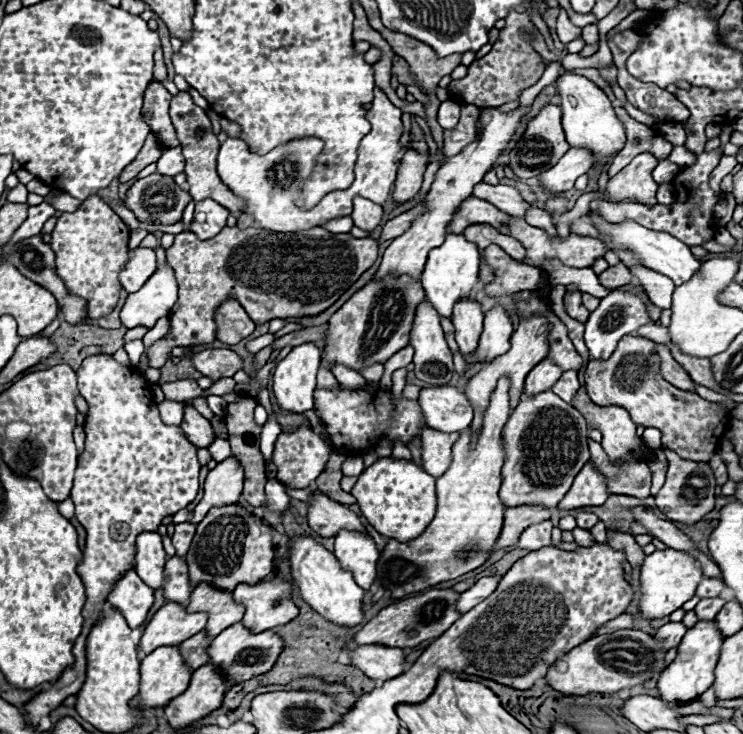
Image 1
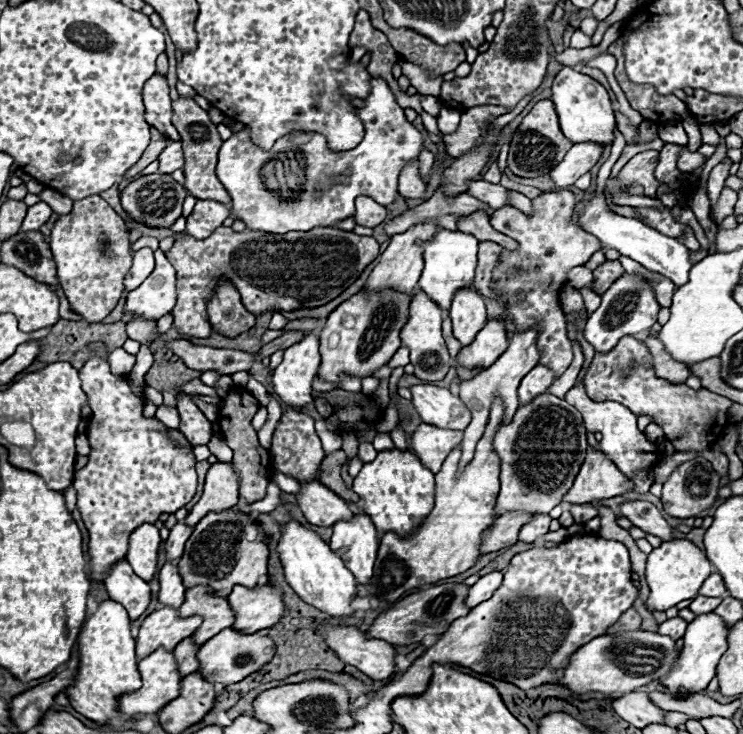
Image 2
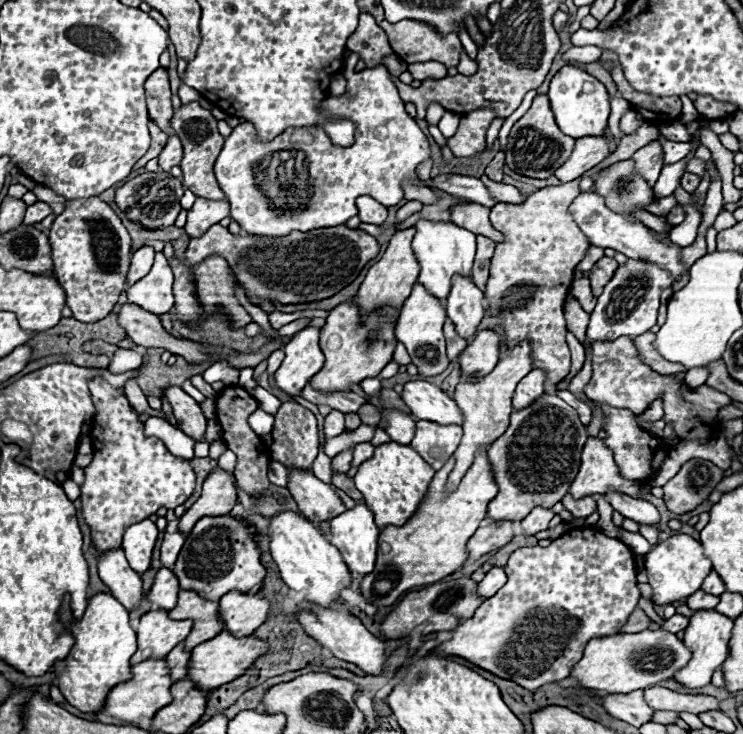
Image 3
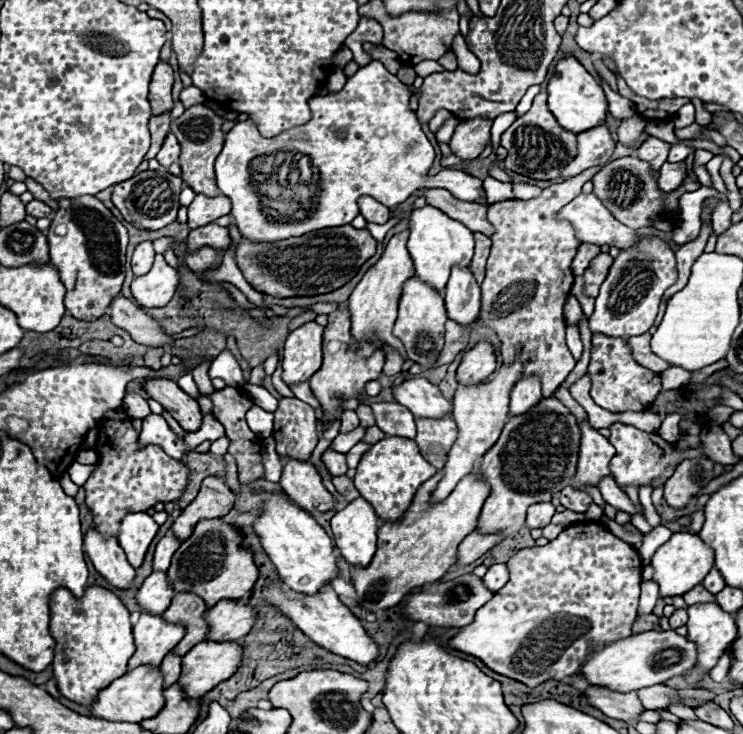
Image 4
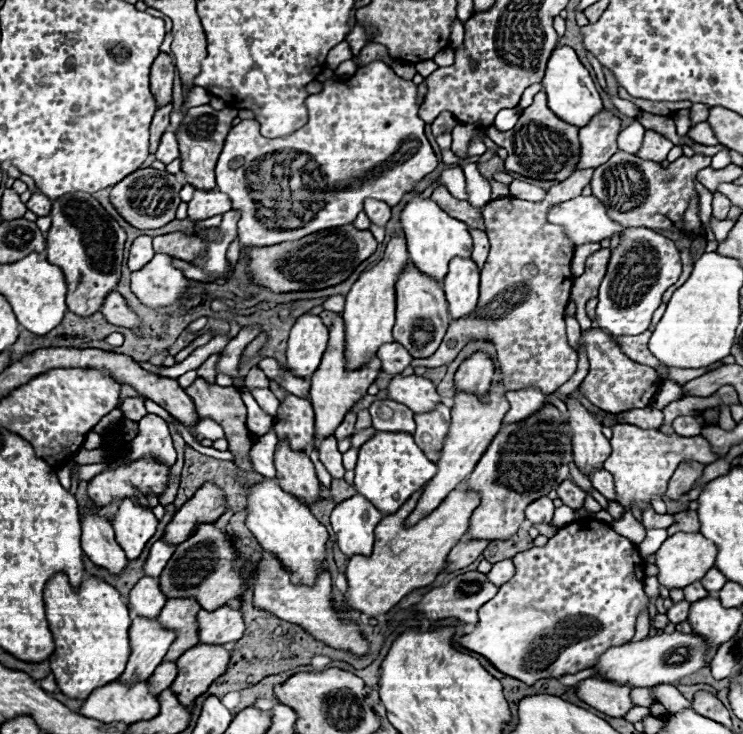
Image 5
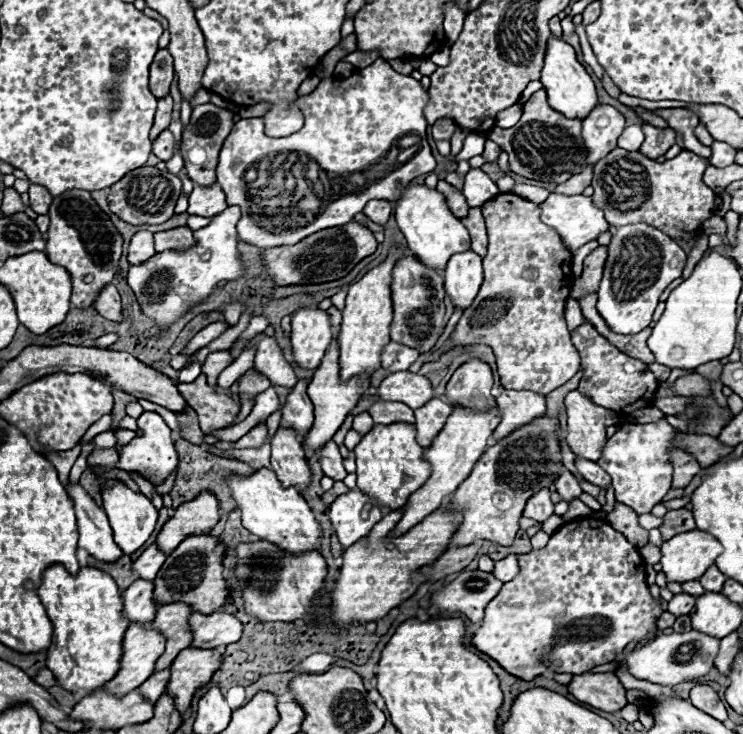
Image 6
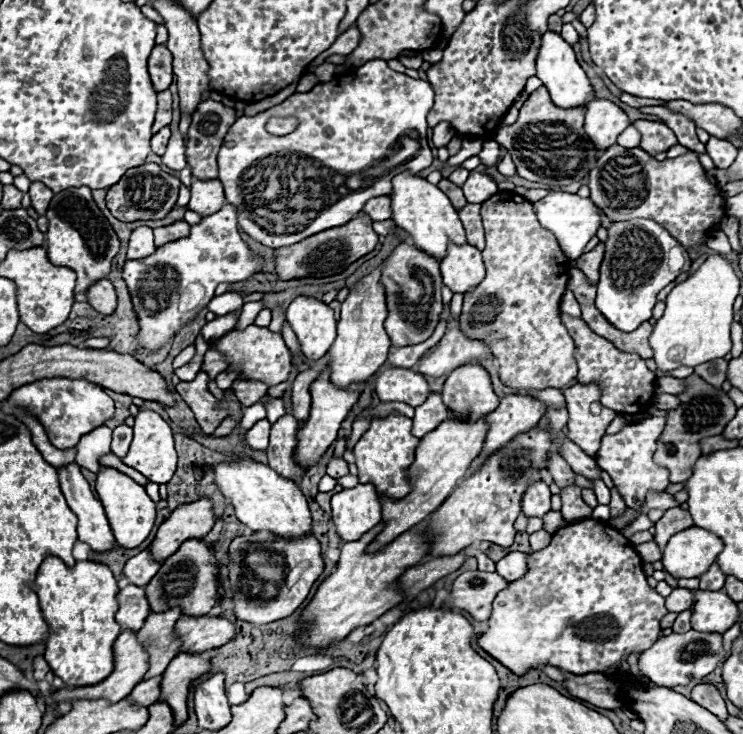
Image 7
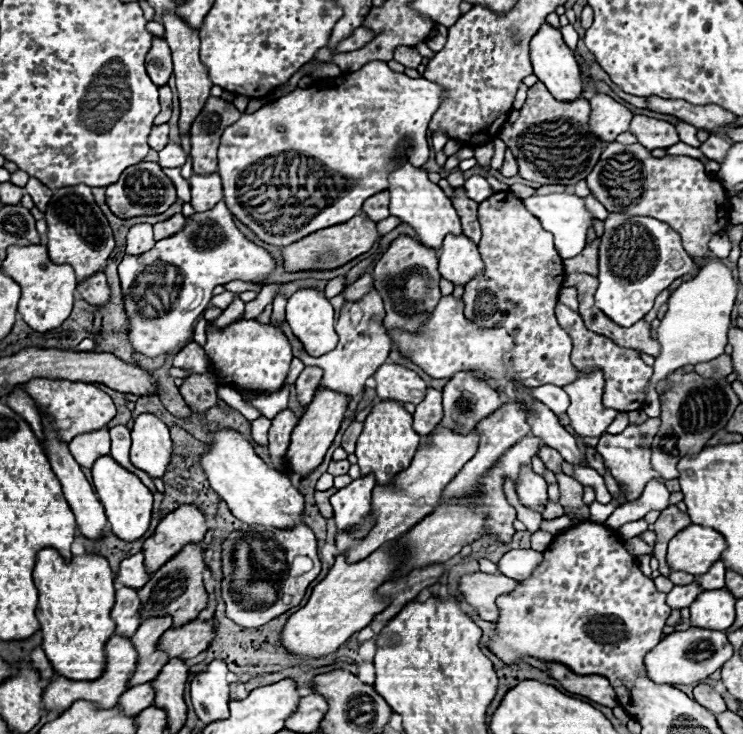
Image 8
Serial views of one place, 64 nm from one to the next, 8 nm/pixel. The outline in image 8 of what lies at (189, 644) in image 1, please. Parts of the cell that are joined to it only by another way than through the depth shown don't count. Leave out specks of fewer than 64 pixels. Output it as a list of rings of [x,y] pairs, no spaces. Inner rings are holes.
[[[146,682],[144,686],[134,686],[134,688],[128,688],[122,698],[120,698],[120,706],[124,708],[126,714],[138,714],[140,710],[152,706],[154,702],[154,690],[150,686],[150,682]]]

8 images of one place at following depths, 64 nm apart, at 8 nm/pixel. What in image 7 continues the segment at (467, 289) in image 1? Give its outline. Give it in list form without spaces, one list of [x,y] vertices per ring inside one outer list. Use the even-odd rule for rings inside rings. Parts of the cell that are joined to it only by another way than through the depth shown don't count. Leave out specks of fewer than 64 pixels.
[[[408,172],[396,174],[392,178],[394,194],[392,194],[392,220],[398,228],[406,230],[412,236],[412,244],[418,250],[424,250],[424,254],[432,254],[438,262],[444,260],[444,254],[448,252],[448,244],[464,244],[466,232],[458,218],[458,212],[452,208],[448,196],[436,188],[434,184],[426,182],[420,176],[410,176]]]

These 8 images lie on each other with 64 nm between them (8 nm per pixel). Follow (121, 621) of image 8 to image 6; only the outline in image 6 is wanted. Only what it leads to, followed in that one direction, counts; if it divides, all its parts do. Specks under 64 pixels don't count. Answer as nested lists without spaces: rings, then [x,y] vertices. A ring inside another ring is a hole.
[[[136,580],[128,586],[128,590],[122,594],[124,598],[124,616],[130,622],[152,622],[158,606],[152,602],[152,582],[150,580]]]

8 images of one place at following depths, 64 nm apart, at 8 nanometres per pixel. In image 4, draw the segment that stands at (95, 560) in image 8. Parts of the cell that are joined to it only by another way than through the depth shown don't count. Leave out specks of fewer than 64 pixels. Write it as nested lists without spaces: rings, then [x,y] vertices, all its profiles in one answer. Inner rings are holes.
[[[90,586],[80,600],[70,590],[60,588],[52,596],[50,610],[50,632],[58,644],[52,662],[58,690],[68,700],[90,708],[100,690],[128,672],[126,664],[136,650],[130,612],[114,592],[100,586]]]

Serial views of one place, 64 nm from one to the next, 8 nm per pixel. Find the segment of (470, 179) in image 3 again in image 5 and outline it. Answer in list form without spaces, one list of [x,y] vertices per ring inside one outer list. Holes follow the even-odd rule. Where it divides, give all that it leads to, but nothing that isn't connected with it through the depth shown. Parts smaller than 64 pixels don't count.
[[[446,168],[438,180],[434,180],[436,186],[446,186],[456,198],[460,200],[468,200],[468,192],[466,192],[466,178],[462,168]]]

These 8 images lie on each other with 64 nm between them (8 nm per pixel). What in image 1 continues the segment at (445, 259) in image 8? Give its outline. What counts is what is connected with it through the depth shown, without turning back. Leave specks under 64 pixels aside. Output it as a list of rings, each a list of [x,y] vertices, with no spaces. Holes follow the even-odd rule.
[[[460,300],[454,306],[452,322],[456,326],[456,342],[464,356],[472,356],[478,348],[478,340],[482,334],[484,312],[476,300]]]

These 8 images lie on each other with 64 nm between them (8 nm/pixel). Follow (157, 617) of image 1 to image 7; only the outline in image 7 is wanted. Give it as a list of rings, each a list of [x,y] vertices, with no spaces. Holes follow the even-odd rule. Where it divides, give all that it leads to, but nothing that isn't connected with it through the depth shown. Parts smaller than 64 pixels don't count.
[[[124,630],[118,638],[116,638],[116,644],[114,644],[114,672],[100,684],[94,684],[94,686],[84,686],[84,688],[60,688],[58,692],[54,692],[50,696],[50,702],[74,702],[76,698],[78,700],[86,700],[86,698],[106,698],[110,702],[118,702],[122,698],[126,698],[136,684],[140,684],[144,680],[144,674],[146,674],[146,666],[148,666],[148,650],[146,646],[136,638],[138,632],[130,632],[130,630]]]

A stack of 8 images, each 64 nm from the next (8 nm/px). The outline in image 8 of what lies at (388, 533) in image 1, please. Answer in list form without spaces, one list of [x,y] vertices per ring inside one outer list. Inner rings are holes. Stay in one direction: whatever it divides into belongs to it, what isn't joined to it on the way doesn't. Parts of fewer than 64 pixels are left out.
[[[388,400],[388,402],[378,402],[368,418],[364,420],[364,430],[356,442],[356,456],[358,456],[358,466],[360,474],[374,474],[376,482],[380,486],[390,486],[396,480],[396,474],[406,470],[410,466],[414,452],[418,448],[420,436],[412,430],[412,414],[408,414],[398,402]]]

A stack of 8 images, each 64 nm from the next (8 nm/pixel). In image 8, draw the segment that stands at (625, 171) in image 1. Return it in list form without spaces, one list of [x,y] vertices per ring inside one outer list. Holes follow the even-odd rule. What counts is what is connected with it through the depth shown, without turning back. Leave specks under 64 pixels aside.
[[[634,116],[632,122],[630,122],[630,132],[636,134],[638,142],[646,150],[670,148],[670,146],[680,142],[676,128],[670,122],[654,120],[654,118],[648,118],[648,116]]]

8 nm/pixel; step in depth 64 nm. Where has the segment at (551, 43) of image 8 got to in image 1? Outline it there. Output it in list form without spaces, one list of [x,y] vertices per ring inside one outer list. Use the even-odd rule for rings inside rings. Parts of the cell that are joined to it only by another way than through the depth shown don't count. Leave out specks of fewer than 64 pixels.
[[[562,74],[558,78],[558,90],[562,98],[562,126],[566,132],[566,140],[572,148],[582,146],[586,150],[592,150],[594,166],[596,164],[608,164],[612,156],[616,156],[624,144],[626,144],[626,128],[614,114],[612,102],[608,96],[590,80],[578,76],[578,74]]]

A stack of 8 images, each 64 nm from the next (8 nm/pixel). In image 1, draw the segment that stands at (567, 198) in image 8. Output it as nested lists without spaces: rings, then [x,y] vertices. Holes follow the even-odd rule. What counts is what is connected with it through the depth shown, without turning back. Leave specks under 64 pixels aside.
[[[592,212],[592,220],[596,222],[596,226],[598,226],[598,230],[600,230],[602,234],[610,236],[610,240],[612,240],[614,244],[622,244],[622,246],[630,248],[632,252],[636,252],[636,254],[644,260],[644,264],[646,264],[650,270],[668,276],[676,286],[688,282],[688,278],[692,278],[692,274],[694,274],[696,270],[700,270],[700,260],[696,260],[696,258],[692,256],[690,246],[686,246],[684,242],[680,242],[678,238],[674,238],[674,236],[670,236],[670,234],[666,234],[666,232],[654,232],[654,230],[648,230],[648,228],[636,224],[636,222],[610,224],[610,222],[606,222],[602,216],[598,216],[598,214],[594,214],[594,212]]]

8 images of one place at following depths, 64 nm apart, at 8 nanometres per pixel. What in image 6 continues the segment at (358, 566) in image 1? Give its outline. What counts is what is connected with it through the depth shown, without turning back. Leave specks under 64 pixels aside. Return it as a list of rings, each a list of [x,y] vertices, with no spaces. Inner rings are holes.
[[[350,490],[332,502],[330,520],[342,548],[346,550],[348,546],[366,538],[372,526],[382,520],[382,508],[372,504],[360,490]]]

